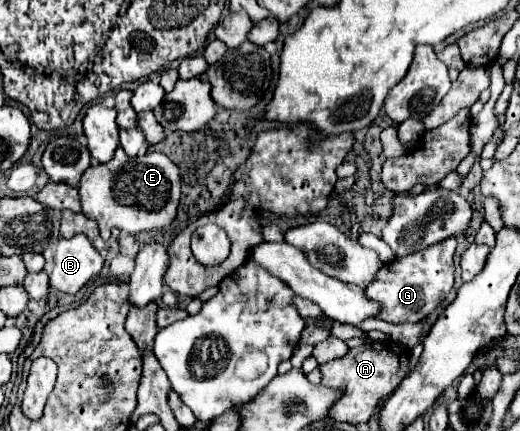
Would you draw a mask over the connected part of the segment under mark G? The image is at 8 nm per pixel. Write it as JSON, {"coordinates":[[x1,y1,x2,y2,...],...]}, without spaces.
{"coordinates":[[448,238,428,250,420,250,420,254,410,254,408,258,396,258,394,262,384,264,376,274,376,282,366,288,368,298,384,302,384,314,380,314,380,318,394,324,418,322,434,312,454,286,454,250,456,238]]}

